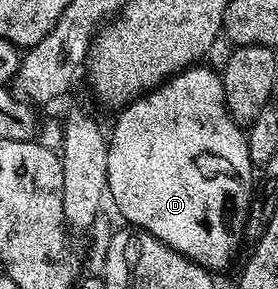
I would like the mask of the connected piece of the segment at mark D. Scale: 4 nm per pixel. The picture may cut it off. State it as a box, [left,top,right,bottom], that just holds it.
[106,63,255,271]

